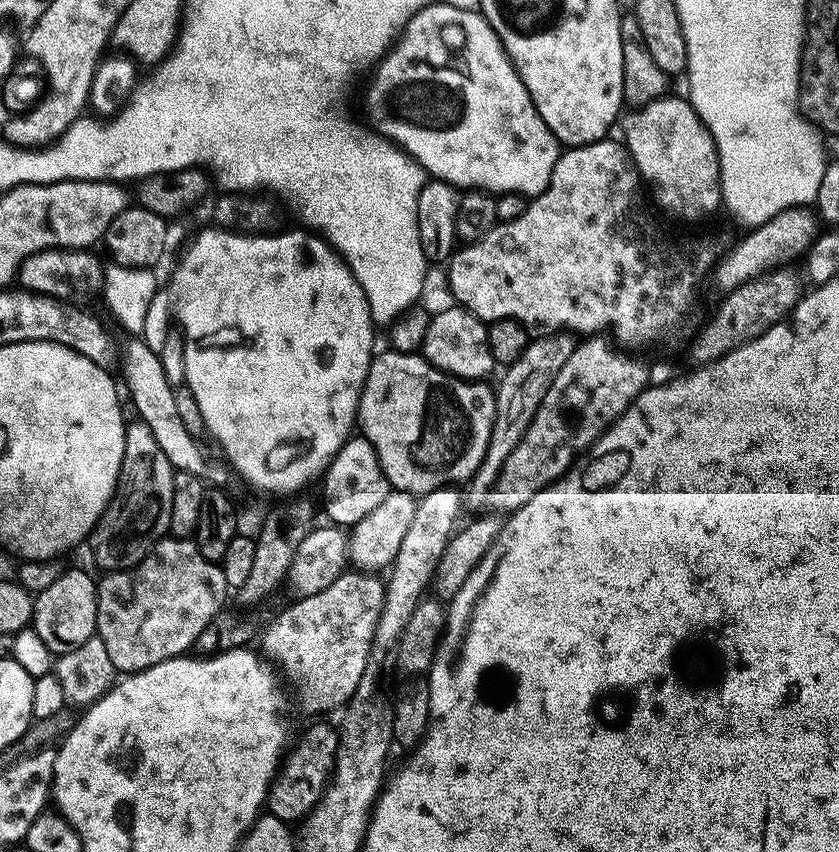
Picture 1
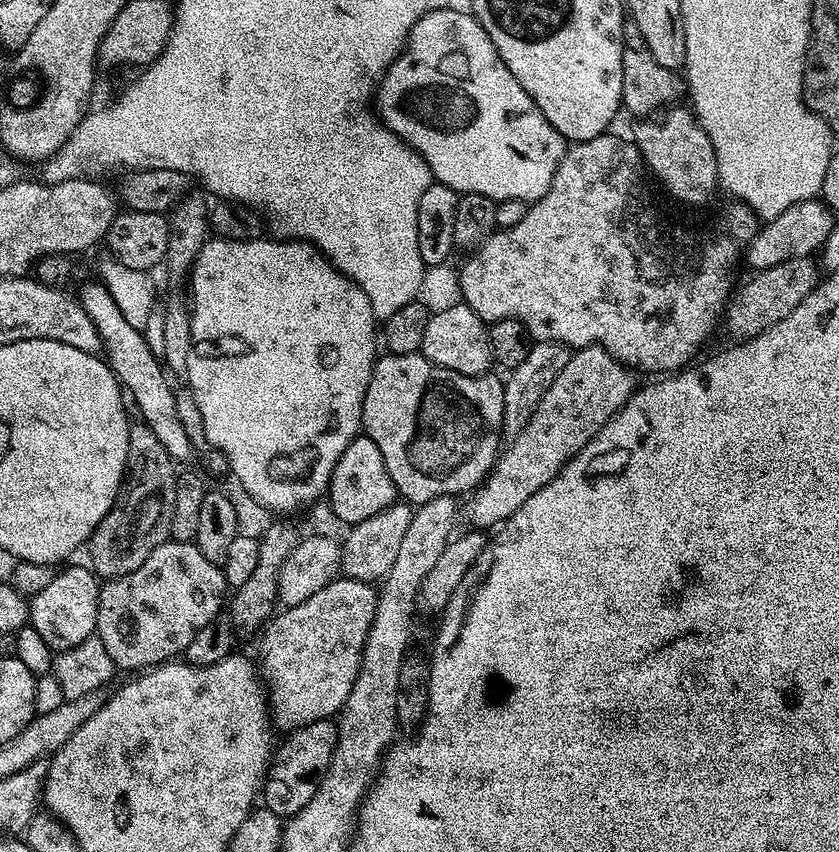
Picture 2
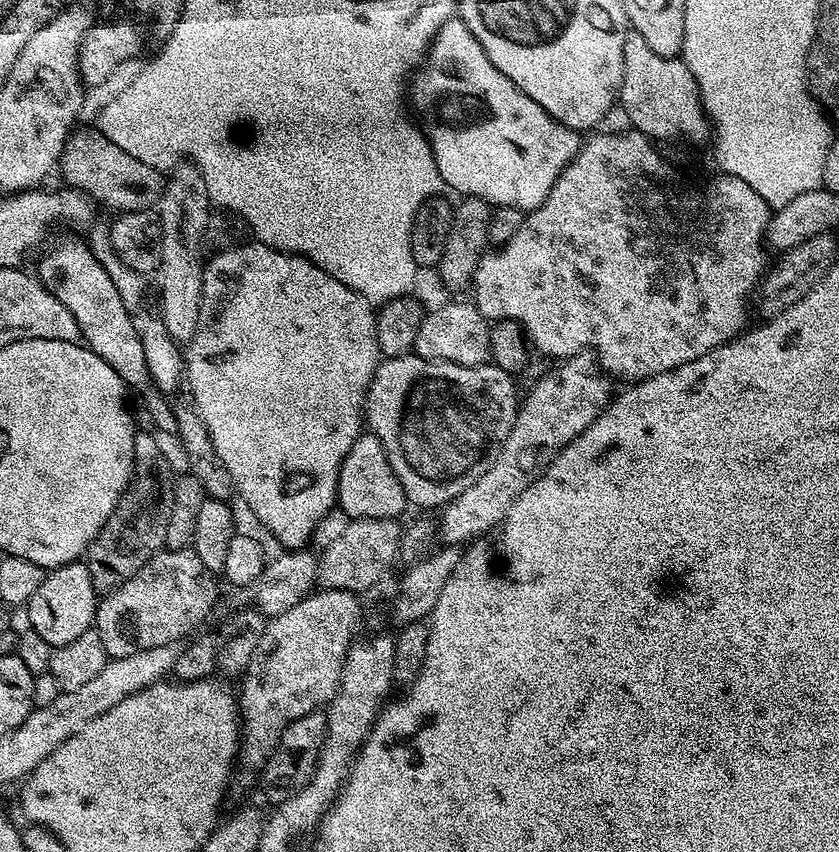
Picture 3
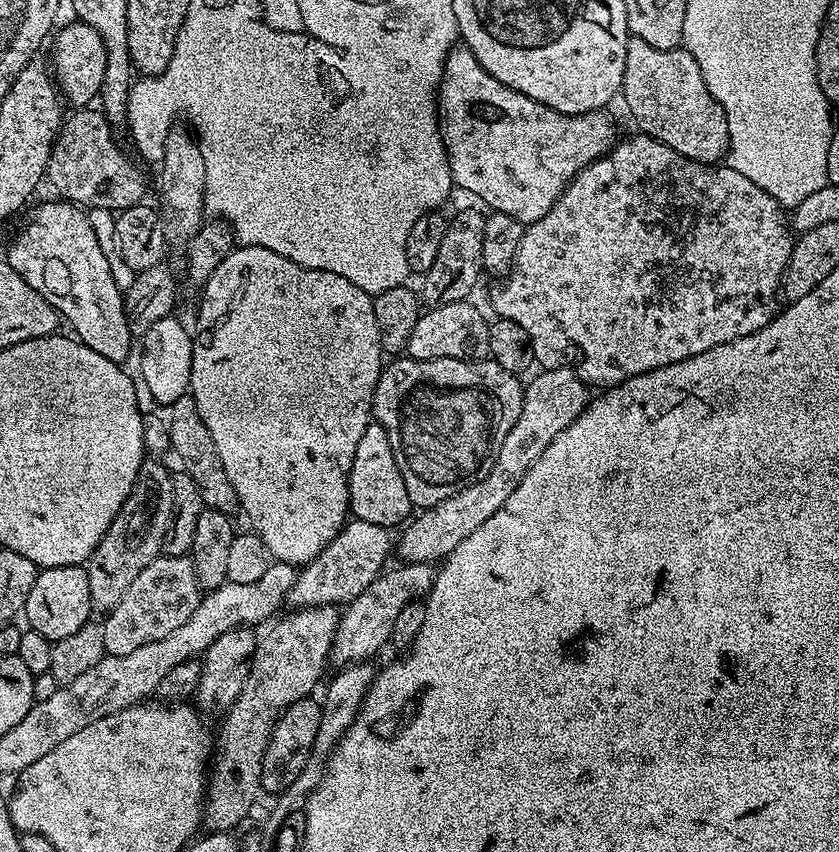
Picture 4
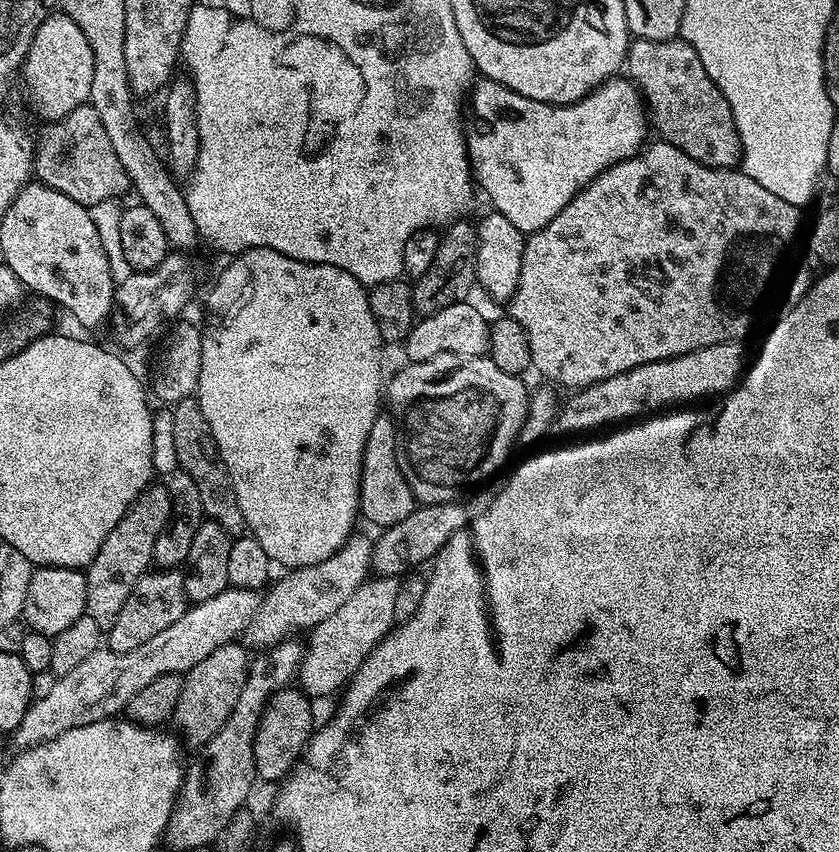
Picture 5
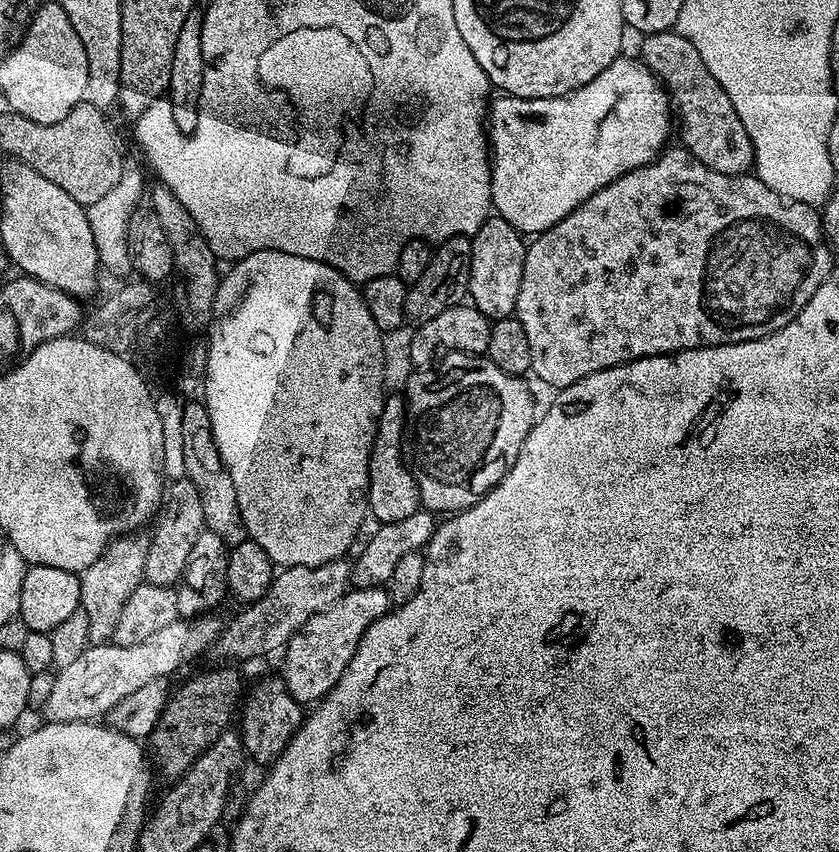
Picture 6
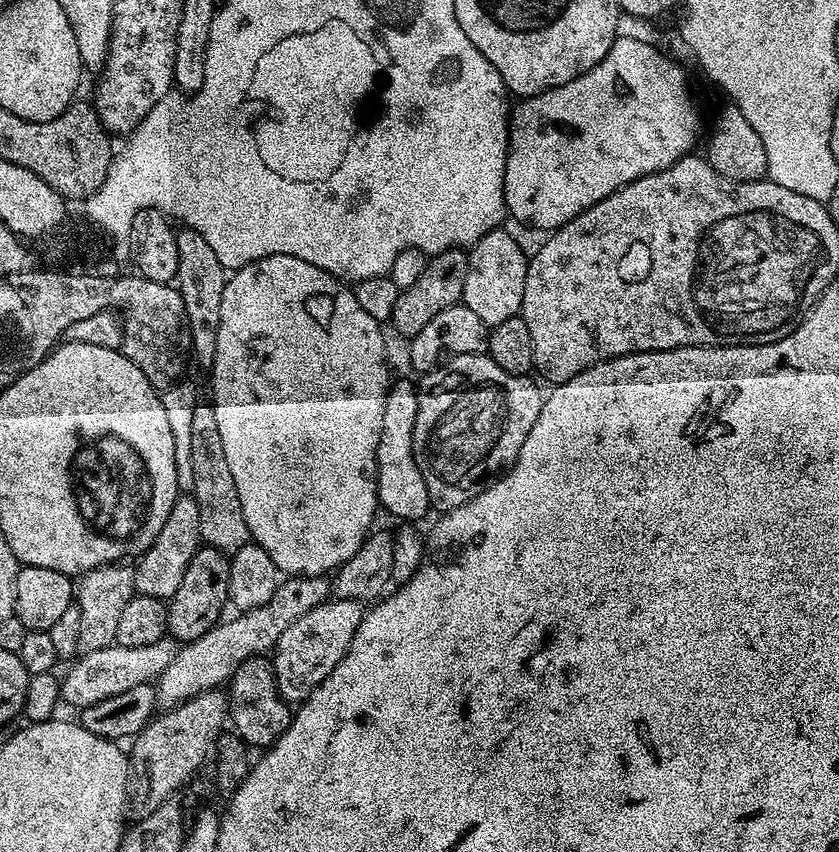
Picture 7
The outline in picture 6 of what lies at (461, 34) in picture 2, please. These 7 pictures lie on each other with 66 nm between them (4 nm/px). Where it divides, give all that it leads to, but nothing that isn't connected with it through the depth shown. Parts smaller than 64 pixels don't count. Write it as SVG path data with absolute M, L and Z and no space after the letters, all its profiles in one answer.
M627 54L617 56L614 62L610 62L610 66L606 66L606 70L602 70L602 74L598 74L598 78L594 78L592 82L586 82L586 86L582 86L578 90L567 92L565 96L518 98L517 96L500 94L497 97L497 100L495 97L489 103L486 113L486 131L492 162L492 207L495 215L501 216L506 222L510 222L510 226L517 228L521 234L529 234L528 232L539 234L550 230L555 224L562 222L562 218L566 218L574 210L578 210L578 206L582 206L582 202L586 202L591 196L598 194L598 190L610 186L610 182L622 178L622 174L626 174L630 170L638 170L649 164L651 160L656 159L665 145L669 143L668 116L670 120L670 101L668 90L647 66L639 59L633 58L631 60Z

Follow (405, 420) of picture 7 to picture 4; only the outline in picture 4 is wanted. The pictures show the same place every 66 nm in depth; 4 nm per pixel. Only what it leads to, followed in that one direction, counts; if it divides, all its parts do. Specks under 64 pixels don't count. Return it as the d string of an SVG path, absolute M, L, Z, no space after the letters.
M370 422L358 438L358 450L354 450L354 466L350 466L348 479L348 506L351 515L362 522L374 522L389 530L403 525L413 515L410 494L406 494L406 482L402 482L402 470L394 458L390 438L381 424Z

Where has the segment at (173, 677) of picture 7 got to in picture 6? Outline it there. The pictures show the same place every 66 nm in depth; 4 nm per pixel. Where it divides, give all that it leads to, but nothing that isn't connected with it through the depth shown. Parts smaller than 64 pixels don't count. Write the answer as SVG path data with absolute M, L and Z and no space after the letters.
M341 558L331 560L322 566L294 566L277 571L272 577L272 587L260 600L253 600L247 605L245 612L240 612L232 620L232 625L225 627L220 633L219 640L214 645L214 652L225 656L225 661L240 662L236 660L252 660L255 656L268 656L271 652L279 653L287 645L288 639L292 637L301 626L314 614L322 610L332 608L334 602L338 602L349 591L352 584L352 564L347 559Z

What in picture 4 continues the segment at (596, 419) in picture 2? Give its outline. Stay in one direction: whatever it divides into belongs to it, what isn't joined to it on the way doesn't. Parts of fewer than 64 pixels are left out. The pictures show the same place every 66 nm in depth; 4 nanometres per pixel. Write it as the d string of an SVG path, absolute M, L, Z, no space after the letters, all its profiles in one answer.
M568 367L537 371L537 376L529 384L523 385L524 397L518 422L510 426L510 434L506 434L506 442L502 442L502 450L487 476L432 508L423 509L403 525L404 533L400 540L398 536L394 544L395 555L400 555L403 563L432 564L443 561L454 550L454 546L458 546L458 542L470 538L470 534L474 534L474 530L478 530L486 518L494 518L494 514L502 510L506 498L518 490L518 482L526 478L530 466L538 462L546 446L550 446L550 442L554 442L554 438L558 438L558 434L562 434L570 422L582 415L590 403L590 388L580 379L575 367Z

